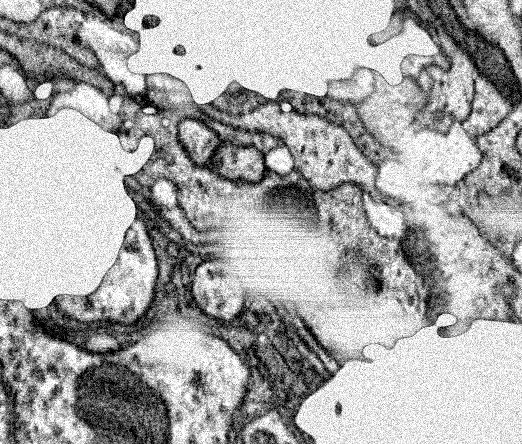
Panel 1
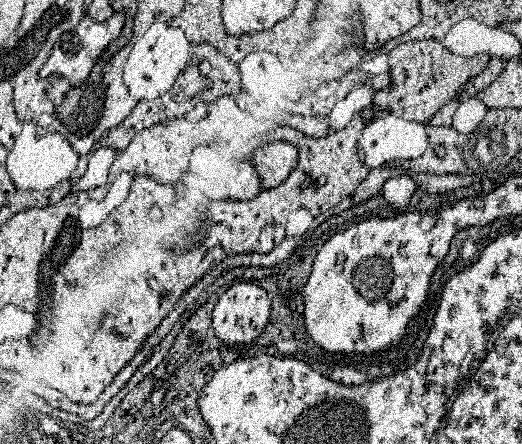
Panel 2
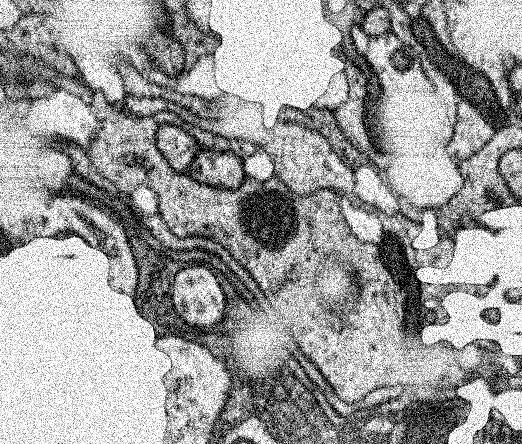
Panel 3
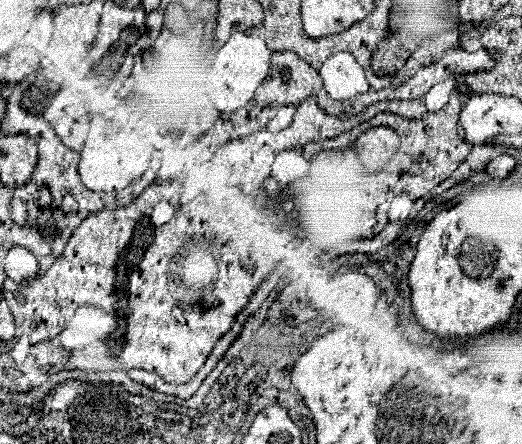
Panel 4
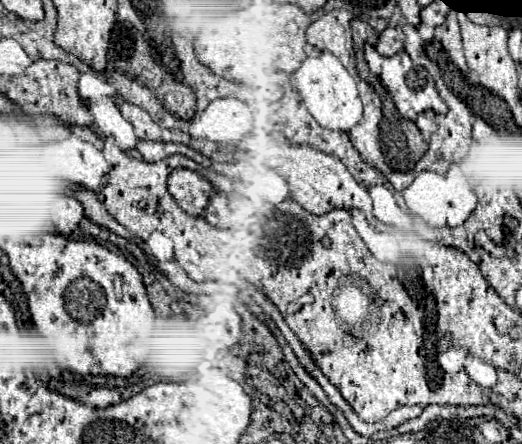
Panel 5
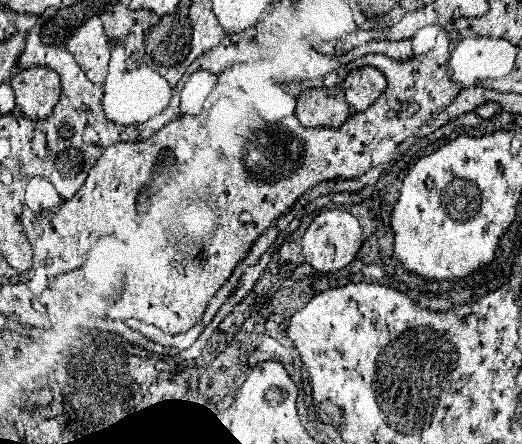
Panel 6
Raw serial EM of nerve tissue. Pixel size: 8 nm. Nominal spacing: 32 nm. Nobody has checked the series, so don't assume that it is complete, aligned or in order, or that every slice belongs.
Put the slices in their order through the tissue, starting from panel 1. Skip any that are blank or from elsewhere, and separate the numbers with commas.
1, 3, 5, 2, 4, 6

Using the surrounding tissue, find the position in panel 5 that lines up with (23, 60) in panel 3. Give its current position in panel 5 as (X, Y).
(34, 107)

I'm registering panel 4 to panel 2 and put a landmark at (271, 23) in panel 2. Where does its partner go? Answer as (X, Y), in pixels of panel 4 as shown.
(349, 26)

